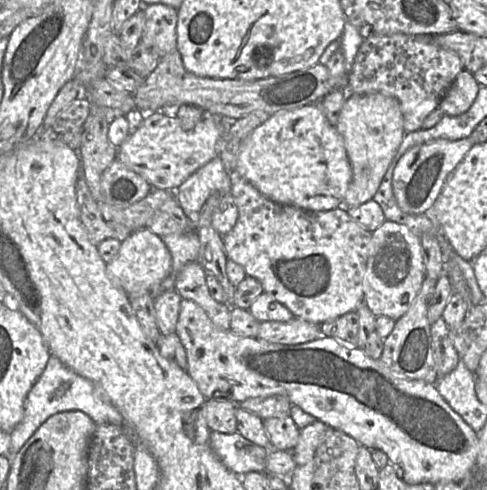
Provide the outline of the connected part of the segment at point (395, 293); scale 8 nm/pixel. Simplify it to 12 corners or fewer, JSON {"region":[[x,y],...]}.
{"region":[[386,220],[372,232],[364,303],[401,318],[425,277],[420,238]]}

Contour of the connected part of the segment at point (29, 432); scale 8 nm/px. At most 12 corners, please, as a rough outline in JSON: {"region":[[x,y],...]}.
{"region":[[50,355],[10,432],[12,461],[50,416],[123,425],[91,381]]}

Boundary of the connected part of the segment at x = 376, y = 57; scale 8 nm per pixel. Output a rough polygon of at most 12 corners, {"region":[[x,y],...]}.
{"region":[[434,35],[364,39],[348,93],[395,97],[422,129],[459,72]]}

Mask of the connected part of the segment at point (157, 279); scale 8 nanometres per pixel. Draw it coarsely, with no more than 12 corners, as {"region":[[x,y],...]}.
{"region":[[145,227],[121,242],[106,272],[129,297],[169,275],[171,255]]}

